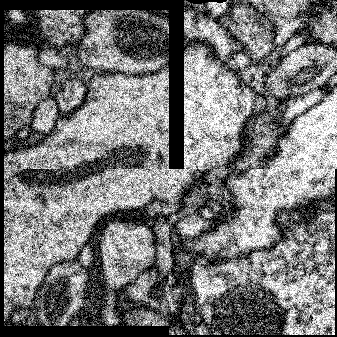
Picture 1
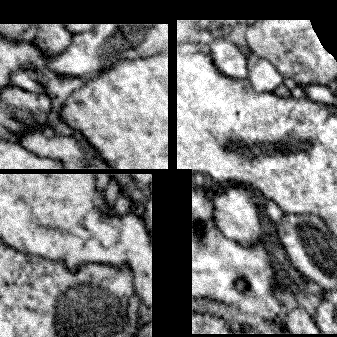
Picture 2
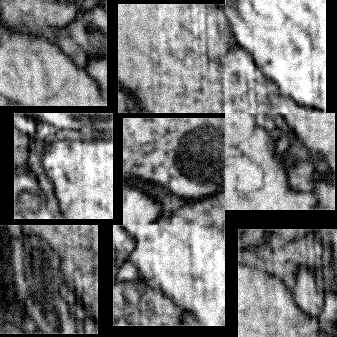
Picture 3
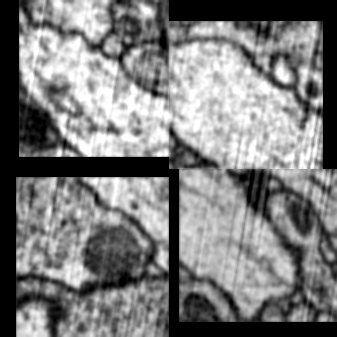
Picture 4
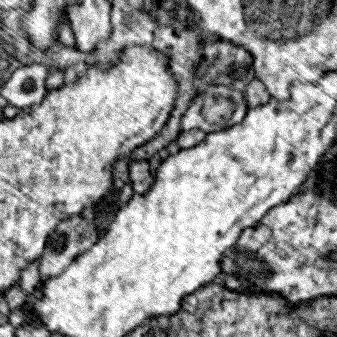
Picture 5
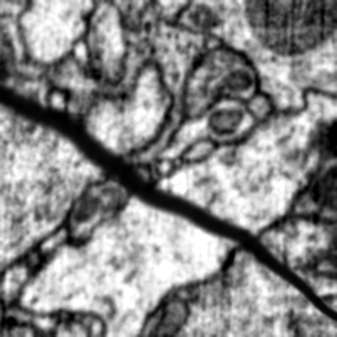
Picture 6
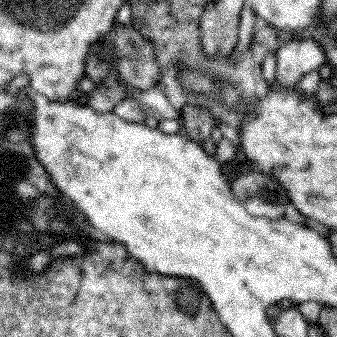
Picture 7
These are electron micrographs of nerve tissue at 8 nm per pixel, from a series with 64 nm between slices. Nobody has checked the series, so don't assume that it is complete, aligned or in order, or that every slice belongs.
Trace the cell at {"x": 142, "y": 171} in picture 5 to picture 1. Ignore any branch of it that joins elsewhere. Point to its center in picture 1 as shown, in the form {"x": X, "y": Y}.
{"x": 168, "y": 256}

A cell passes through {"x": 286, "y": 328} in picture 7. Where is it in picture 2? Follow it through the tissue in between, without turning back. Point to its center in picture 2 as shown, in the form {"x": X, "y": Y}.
{"x": 335, "y": 317}

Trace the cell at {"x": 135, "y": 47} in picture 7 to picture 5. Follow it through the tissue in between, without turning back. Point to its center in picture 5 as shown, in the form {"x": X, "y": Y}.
{"x": 223, "y": 64}

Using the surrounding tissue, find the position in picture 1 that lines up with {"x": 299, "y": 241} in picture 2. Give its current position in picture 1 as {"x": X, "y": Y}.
{"x": 72, "y": 286}

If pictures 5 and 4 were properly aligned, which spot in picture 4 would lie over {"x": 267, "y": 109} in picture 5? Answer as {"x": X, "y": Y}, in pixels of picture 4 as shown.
{"x": 105, "y": 68}

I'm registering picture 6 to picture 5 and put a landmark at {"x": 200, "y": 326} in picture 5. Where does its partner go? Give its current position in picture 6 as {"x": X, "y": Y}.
{"x": 218, "y": 307}

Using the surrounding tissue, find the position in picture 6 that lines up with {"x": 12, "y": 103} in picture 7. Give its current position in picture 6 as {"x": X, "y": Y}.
{"x": 328, "y": 121}

